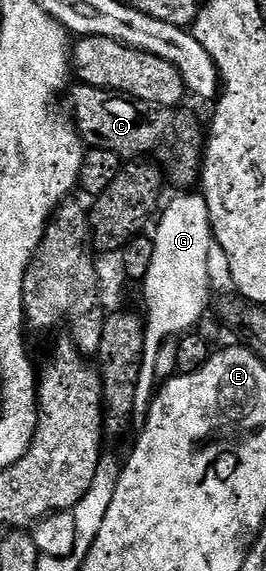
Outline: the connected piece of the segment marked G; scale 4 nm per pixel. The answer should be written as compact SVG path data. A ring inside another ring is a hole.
M184 192L162 208L156 231L153 231L154 258L150 270L141 282L147 305L145 312L145 358L139 379L139 391L135 391L134 422L144 422L155 396L155 361L160 348L169 337L181 337L194 330L208 314L213 299L209 277L209 249L214 245L210 212L202 194Z

